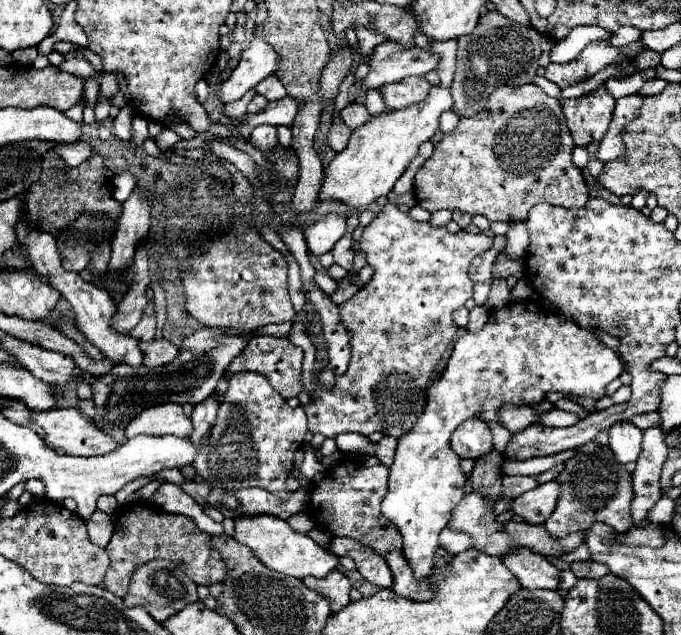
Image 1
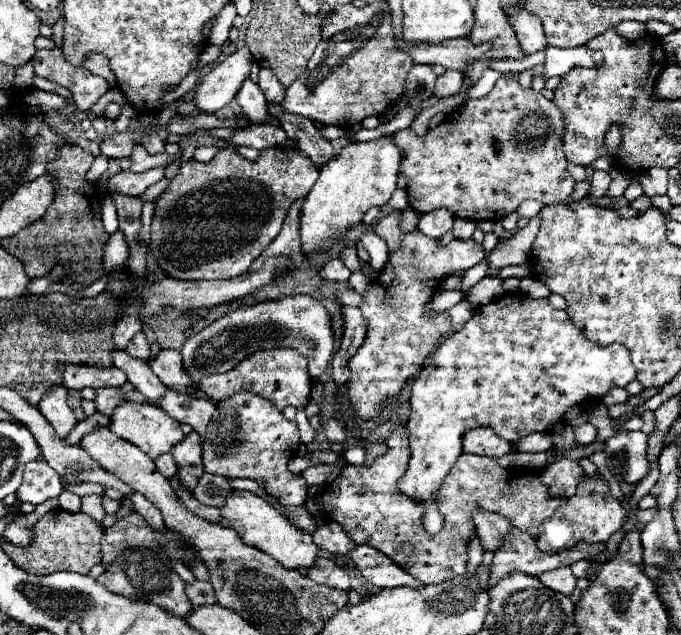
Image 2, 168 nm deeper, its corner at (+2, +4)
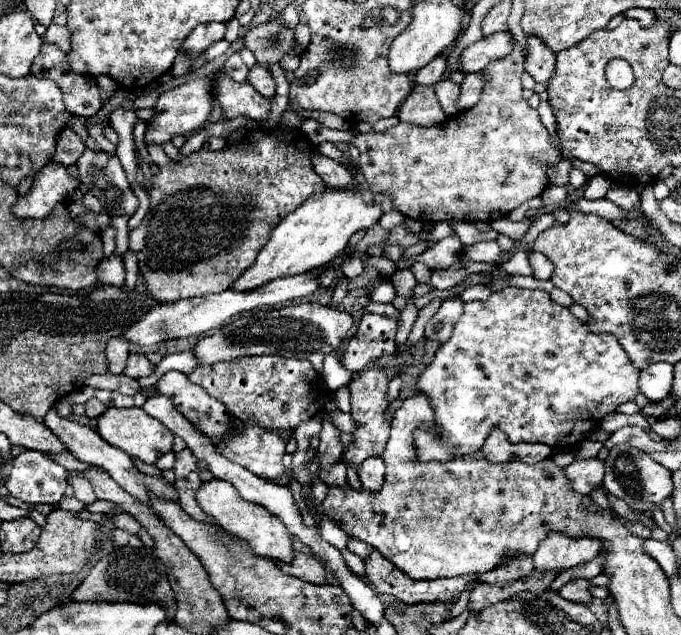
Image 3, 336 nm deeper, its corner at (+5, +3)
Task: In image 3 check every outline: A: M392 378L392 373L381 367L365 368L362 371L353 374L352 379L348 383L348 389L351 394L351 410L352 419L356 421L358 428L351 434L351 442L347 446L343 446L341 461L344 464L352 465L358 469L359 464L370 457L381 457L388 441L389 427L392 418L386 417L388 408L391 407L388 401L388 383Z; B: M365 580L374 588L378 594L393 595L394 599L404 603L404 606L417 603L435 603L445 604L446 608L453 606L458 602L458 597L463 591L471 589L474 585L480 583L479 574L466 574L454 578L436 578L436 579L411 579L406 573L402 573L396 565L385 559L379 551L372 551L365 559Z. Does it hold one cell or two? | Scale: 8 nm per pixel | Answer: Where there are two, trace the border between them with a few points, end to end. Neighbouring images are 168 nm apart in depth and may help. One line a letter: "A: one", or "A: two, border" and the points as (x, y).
A: one
B: one

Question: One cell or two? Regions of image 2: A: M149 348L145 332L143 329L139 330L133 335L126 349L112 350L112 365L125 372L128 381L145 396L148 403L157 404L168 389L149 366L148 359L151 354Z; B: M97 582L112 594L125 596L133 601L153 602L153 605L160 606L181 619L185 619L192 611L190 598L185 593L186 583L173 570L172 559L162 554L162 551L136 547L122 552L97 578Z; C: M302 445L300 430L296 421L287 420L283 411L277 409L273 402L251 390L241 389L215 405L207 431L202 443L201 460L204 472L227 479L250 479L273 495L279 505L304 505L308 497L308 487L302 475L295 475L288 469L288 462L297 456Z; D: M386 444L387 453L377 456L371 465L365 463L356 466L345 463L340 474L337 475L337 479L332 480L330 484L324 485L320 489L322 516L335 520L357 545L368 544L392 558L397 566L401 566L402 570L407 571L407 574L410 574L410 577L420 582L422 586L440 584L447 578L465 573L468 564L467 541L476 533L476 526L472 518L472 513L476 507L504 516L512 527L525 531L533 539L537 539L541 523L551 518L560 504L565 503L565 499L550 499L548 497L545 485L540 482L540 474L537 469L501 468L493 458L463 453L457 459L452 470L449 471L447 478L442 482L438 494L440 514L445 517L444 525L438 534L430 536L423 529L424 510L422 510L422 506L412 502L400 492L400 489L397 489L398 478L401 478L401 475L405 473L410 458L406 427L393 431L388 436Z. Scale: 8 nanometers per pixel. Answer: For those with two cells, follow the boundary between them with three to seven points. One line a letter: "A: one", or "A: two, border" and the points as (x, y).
A: two, border (126, 349), (131, 356), (147, 361)
B: one
C: one
D: one

